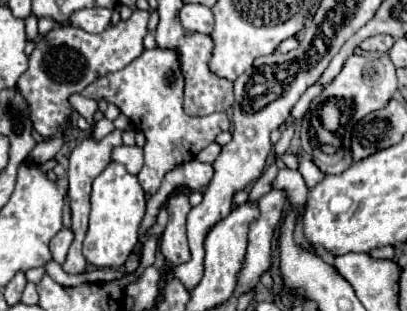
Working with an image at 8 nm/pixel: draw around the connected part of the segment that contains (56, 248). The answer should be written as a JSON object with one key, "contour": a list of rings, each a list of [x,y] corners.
{"contour":[[[63,228],[51,242],[49,242],[49,250],[51,250],[51,256],[57,264],[63,264],[65,262],[65,256],[67,256],[67,250],[73,242],[73,232],[69,228]]]}

